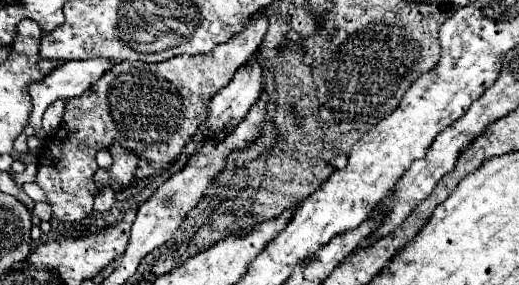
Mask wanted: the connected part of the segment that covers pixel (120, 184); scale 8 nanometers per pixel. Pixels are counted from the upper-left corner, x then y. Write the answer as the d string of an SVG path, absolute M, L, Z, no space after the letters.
M113 143L109 147L109 151L113 157L113 165L109 169L99 169L93 175L93 181L95 181L99 191L103 187L111 187L115 193L119 193L125 187L135 183L135 171L137 171L139 155L129 151L129 149L123 149L119 143Z

